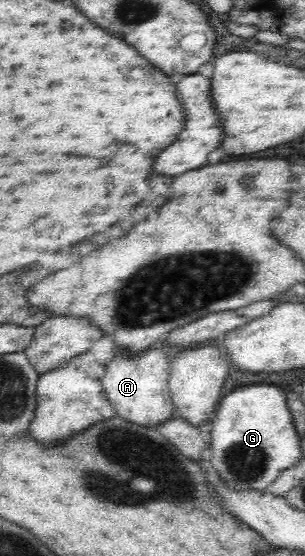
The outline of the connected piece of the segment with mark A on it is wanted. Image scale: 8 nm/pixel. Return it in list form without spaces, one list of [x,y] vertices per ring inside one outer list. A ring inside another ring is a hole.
[[[148,349],[136,353],[135,357],[116,354],[104,363],[102,378],[103,392],[115,409],[116,415],[136,425],[153,427],[174,416],[169,388],[168,356],[160,349]]]

